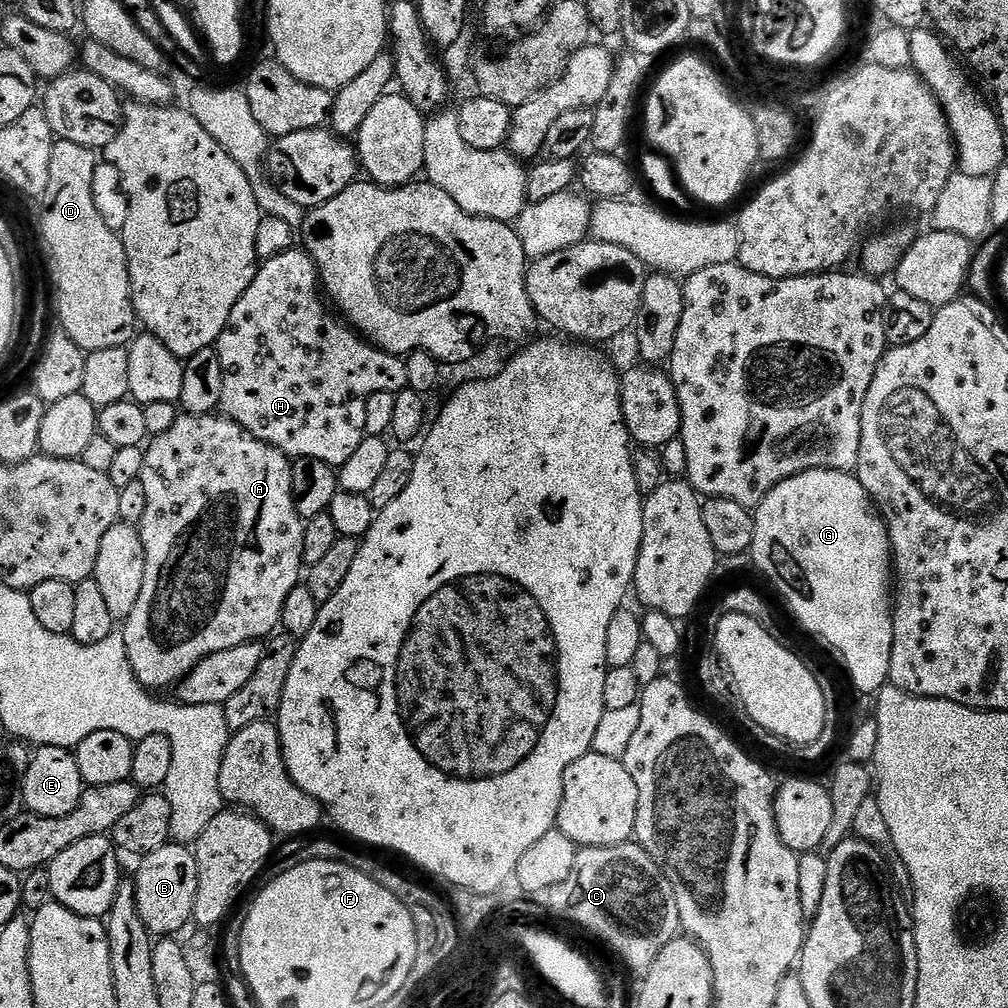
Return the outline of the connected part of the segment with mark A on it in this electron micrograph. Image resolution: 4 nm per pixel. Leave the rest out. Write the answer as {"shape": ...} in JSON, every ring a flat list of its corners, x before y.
{"shape":[[223,414,177,415,174,426,170,426,166,434,158,434,147,441,139,480,146,489,146,514,142,514,142,522,138,525,142,546,146,550,146,578,142,578,142,594,138,594,138,603,134,605,130,618,123,621,122,631,126,654,138,682,149,690,157,690,156,688,168,688,171,684,172,687,179,685,180,681,192,673,194,666,198,666,198,662,202,662,210,654,263,641,263,636,271,637,281,627,282,606,286,606,290,590,301,583,302,573,306,568,302,558,305,521,301,520,292,497,292,460,274,446,254,438,254,434,250,434,245,428,238,426,238,422,229,420]]}

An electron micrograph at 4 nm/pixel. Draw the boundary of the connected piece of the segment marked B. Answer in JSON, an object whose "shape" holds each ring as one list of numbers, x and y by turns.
{"shape":[[170,842,162,850,154,850,139,861,140,869,134,877,138,914,156,938,172,938,192,920,194,894,198,890,196,853,191,847]]}

